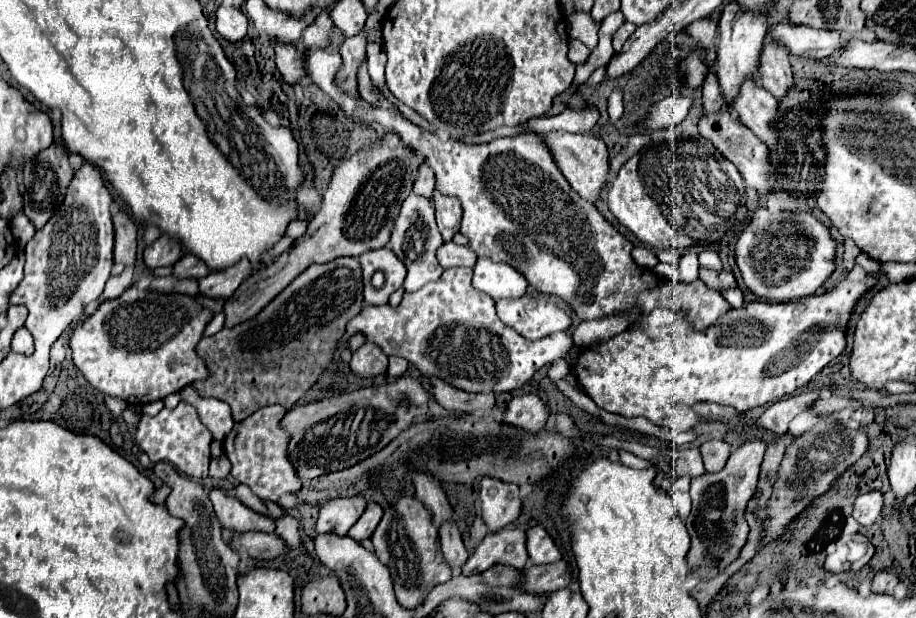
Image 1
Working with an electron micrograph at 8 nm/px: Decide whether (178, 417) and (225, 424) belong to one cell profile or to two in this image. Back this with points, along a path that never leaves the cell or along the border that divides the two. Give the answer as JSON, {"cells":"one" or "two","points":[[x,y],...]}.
{"cells":"two","points":[[180,401],[188,402],[191,406],[194,406],[197,409],[200,421],[211,431],[212,439]]}

